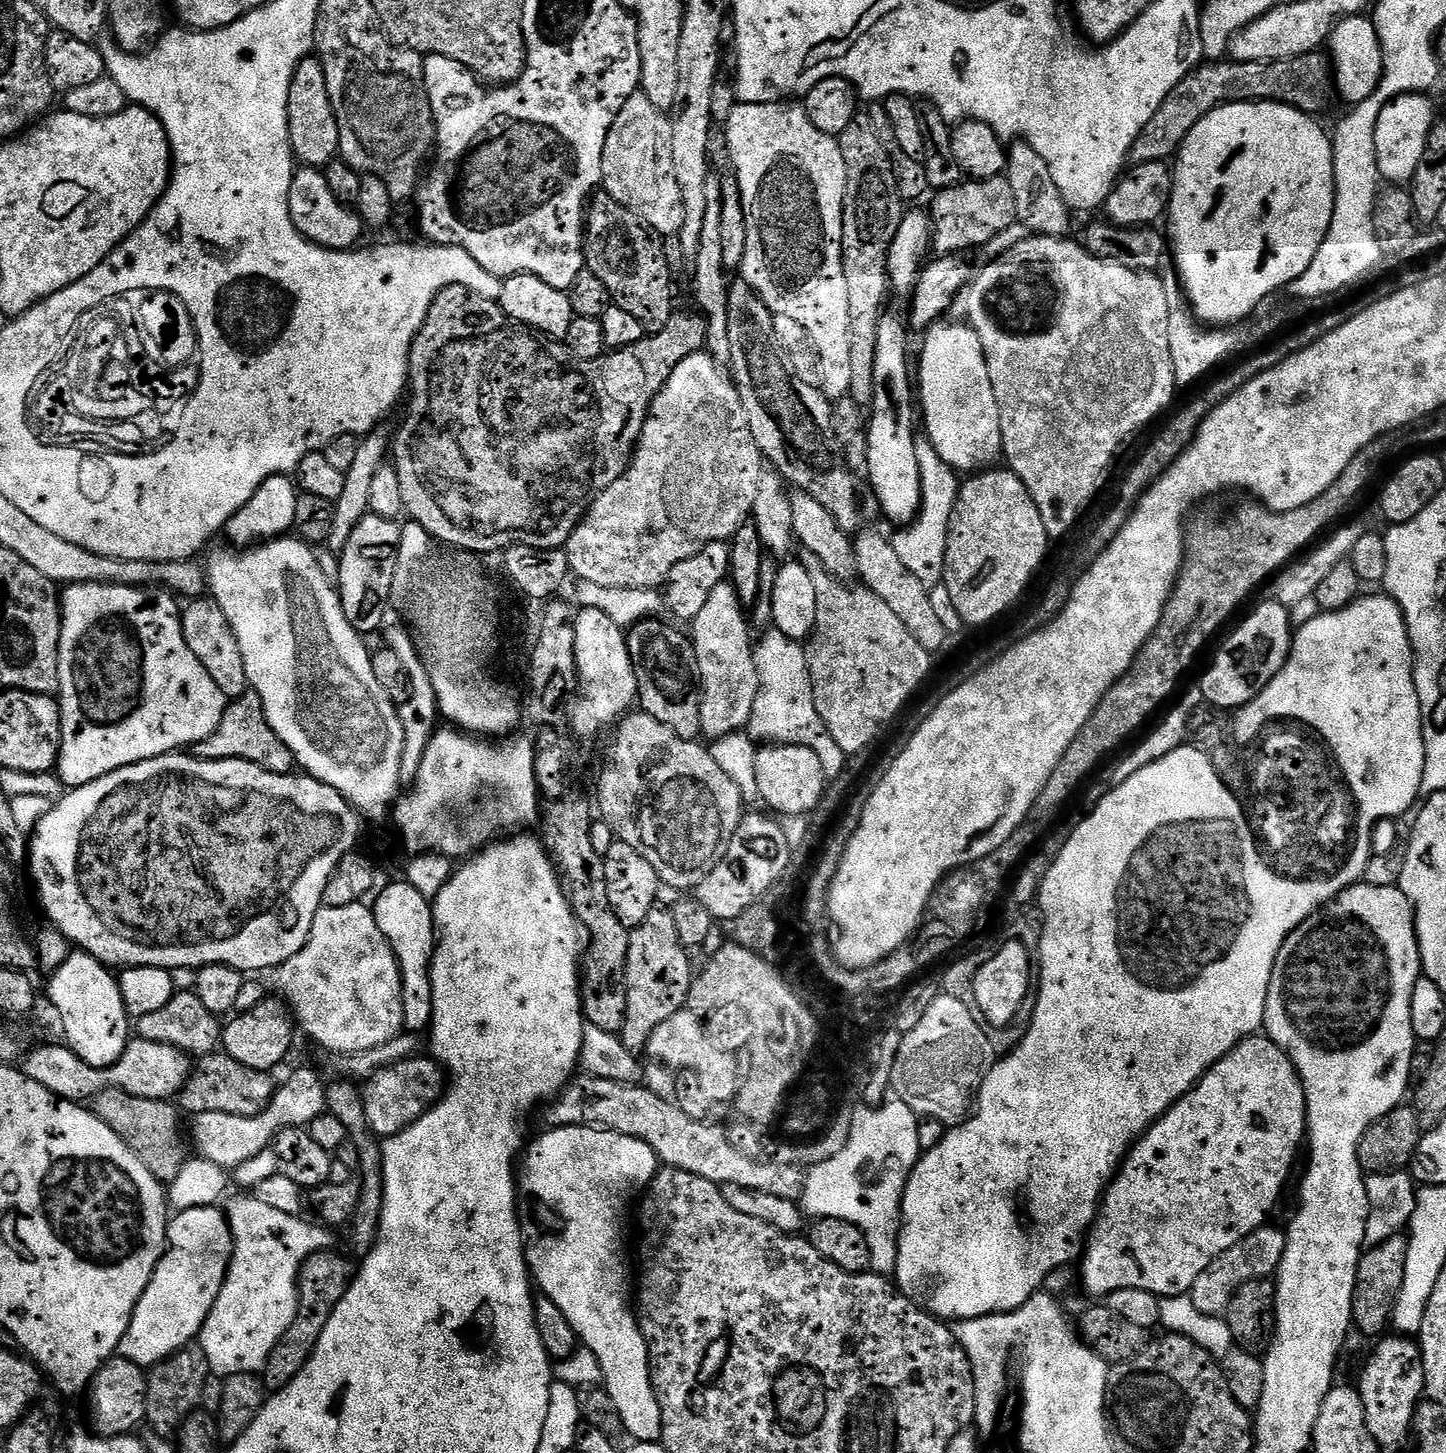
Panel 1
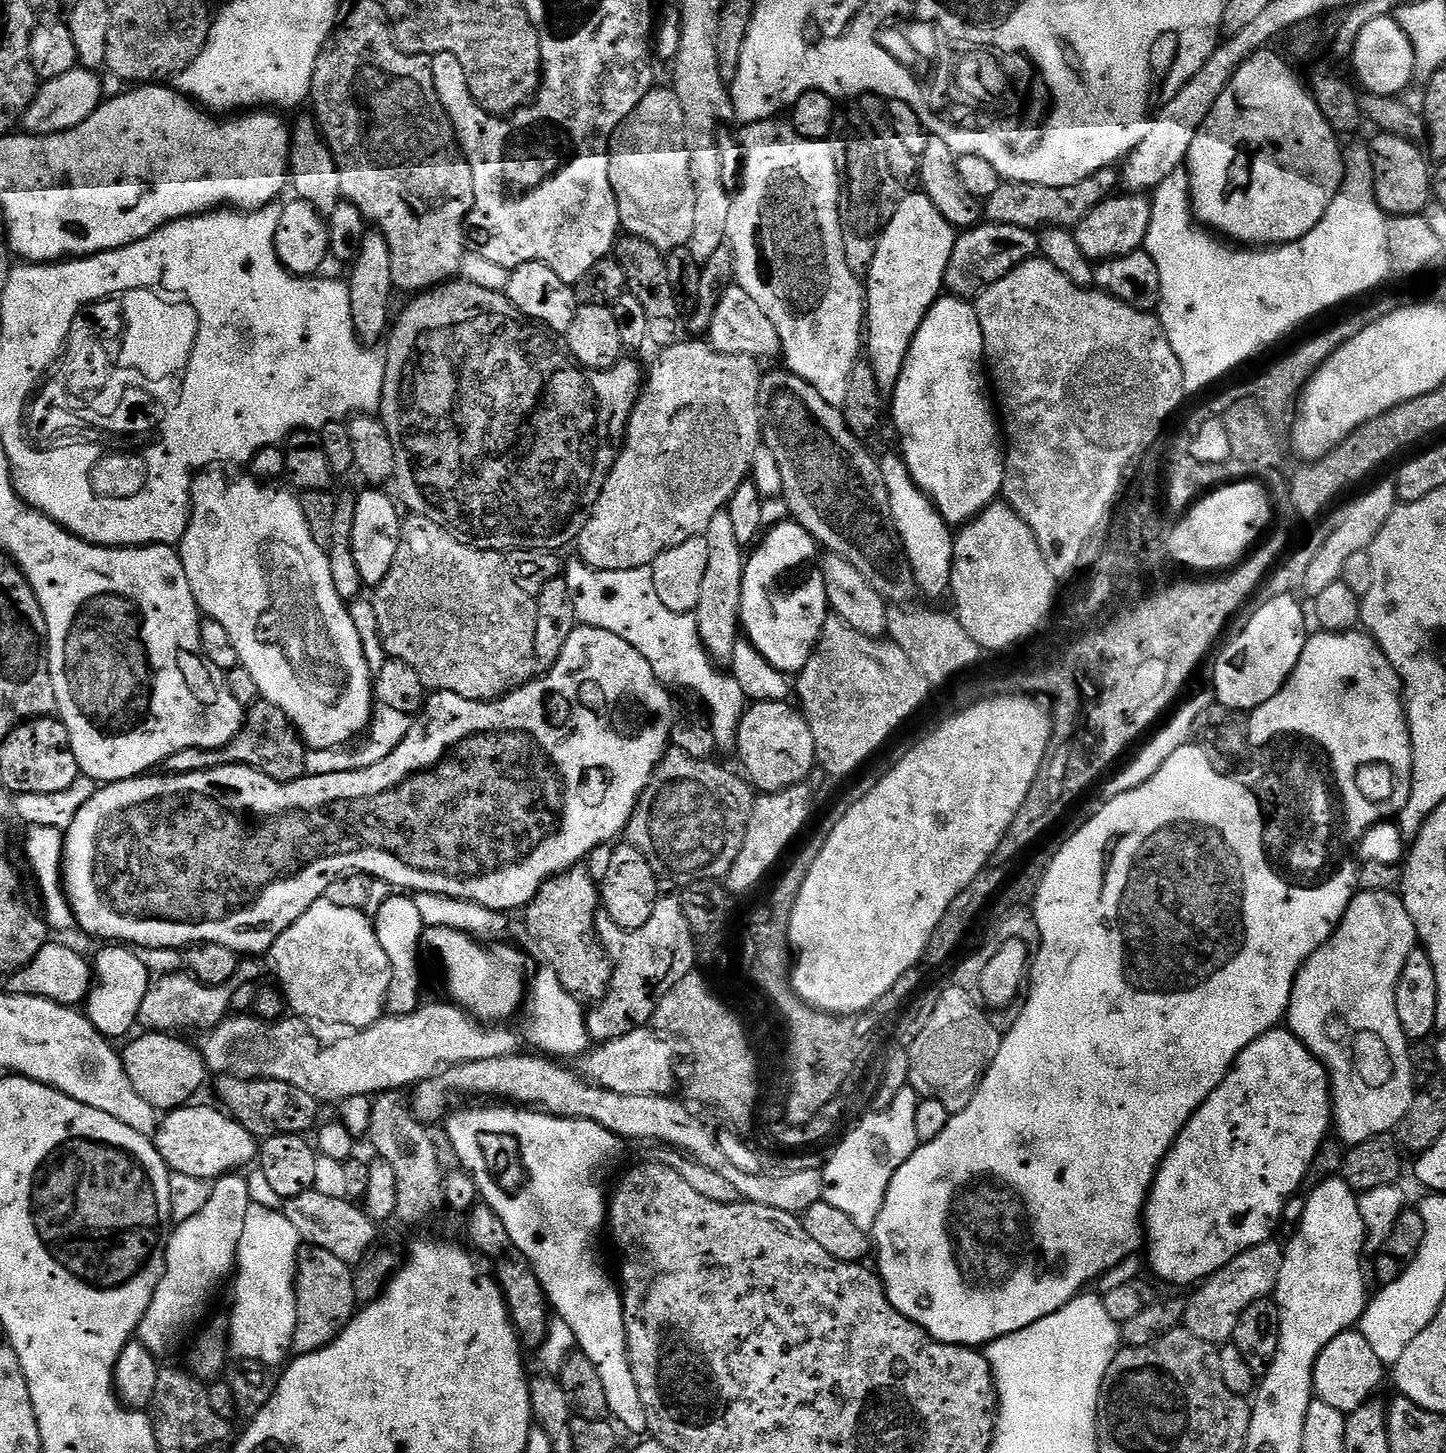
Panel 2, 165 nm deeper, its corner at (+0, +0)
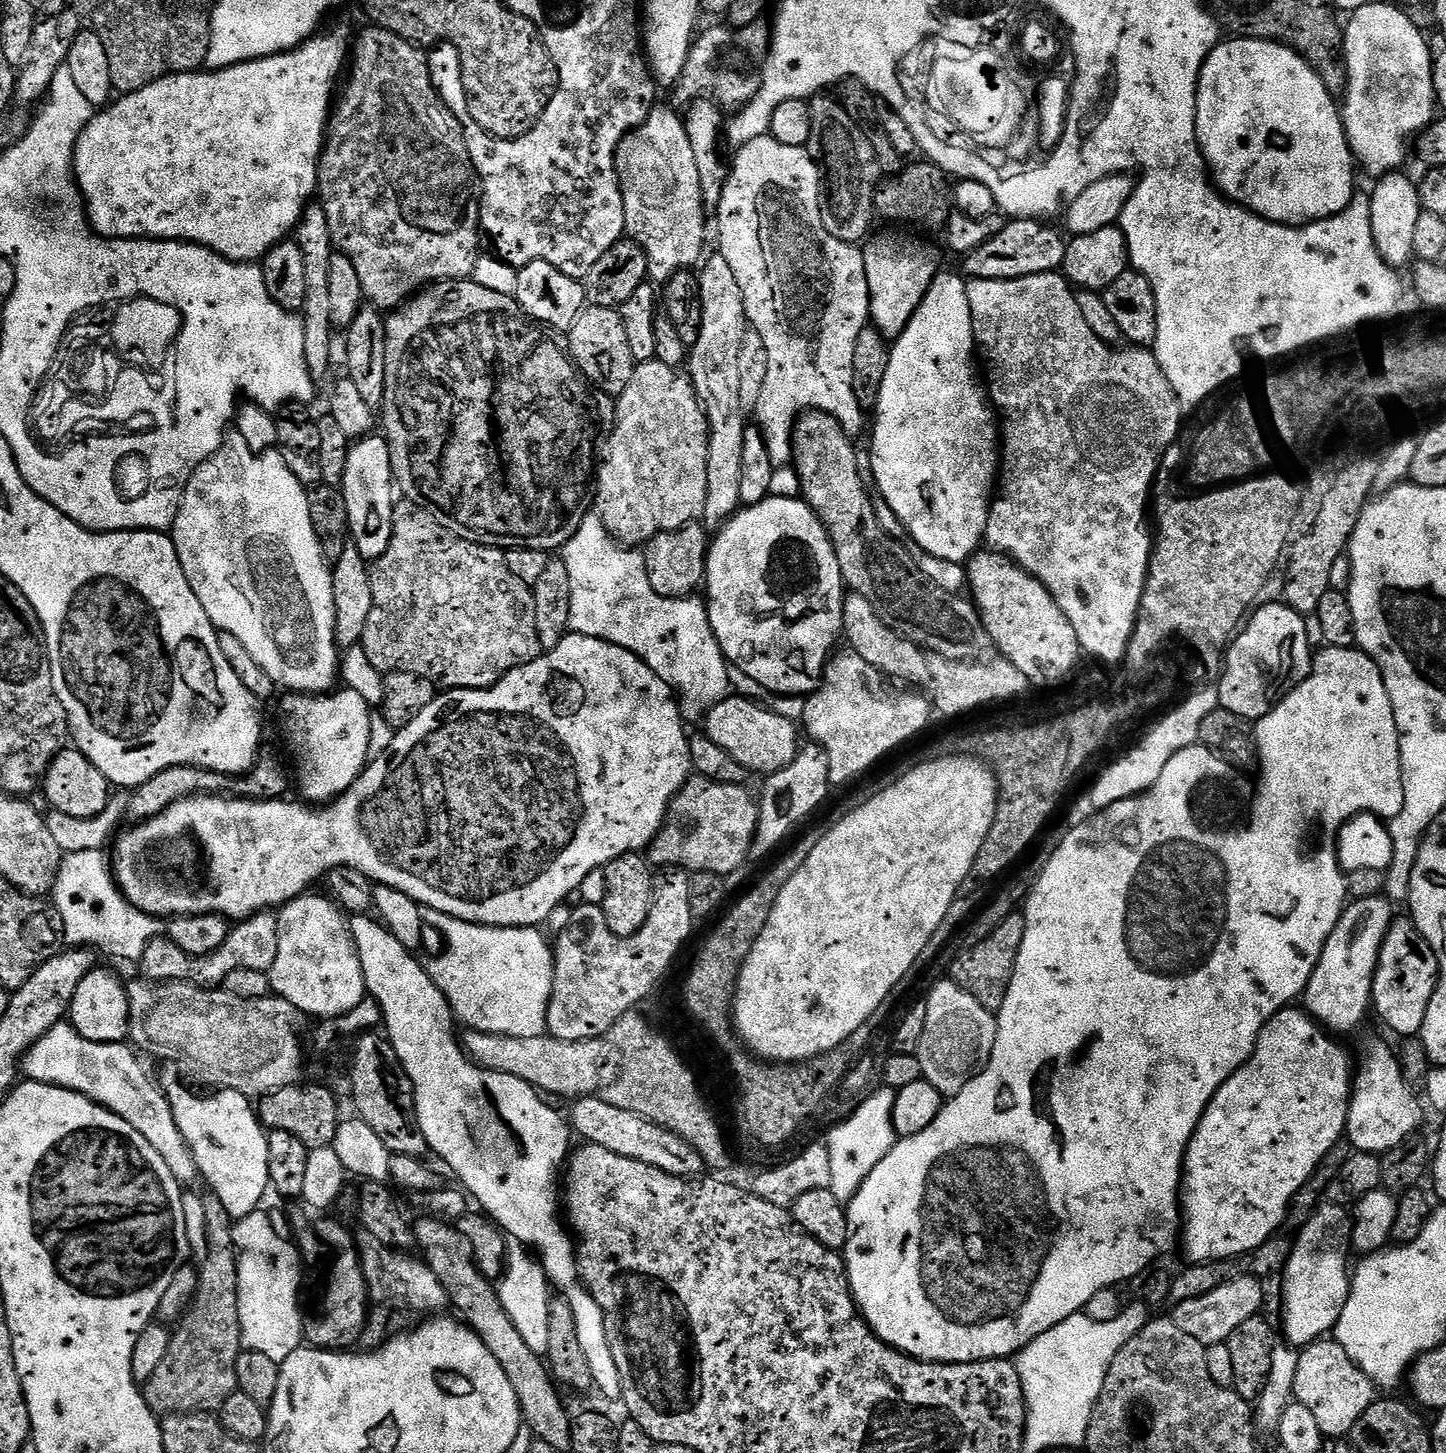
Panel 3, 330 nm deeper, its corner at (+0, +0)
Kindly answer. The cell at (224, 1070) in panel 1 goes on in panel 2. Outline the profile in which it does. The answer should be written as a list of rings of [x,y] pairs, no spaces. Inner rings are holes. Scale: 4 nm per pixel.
[[[216,1076],[216,1096],[221,1100],[223,1111],[235,1119],[252,1136],[263,1138],[277,1134],[308,1134],[317,1127],[321,1101],[315,1100],[306,1090],[290,1086],[290,1082],[277,1080],[237,1080],[227,1076]]]

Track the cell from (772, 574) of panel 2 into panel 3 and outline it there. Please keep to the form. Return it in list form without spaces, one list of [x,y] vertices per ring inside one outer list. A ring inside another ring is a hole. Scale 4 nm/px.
[[[771,495],[768,499],[741,507],[736,515],[731,516],[724,525],[715,533],[708,549],[708,570],[706,573],[706,603],[710,626],[714,630],[716,640],[724,652],[724,658],[729,665],[742,670],[743,674],[764,687],[768,694],[777,692],[782,698],[794,696],[807,697],[820,687],[820,681],[824,678],[824,666],[828,663],[837,647],[836,639],[841,639],[844,630],[844,598],[846,585],[842,578],[842,570],[838,566],[836,551],[832,545],[832,539],[824,528],[823,522],[816,516],[816,511],[800,498],[782,498]]]

